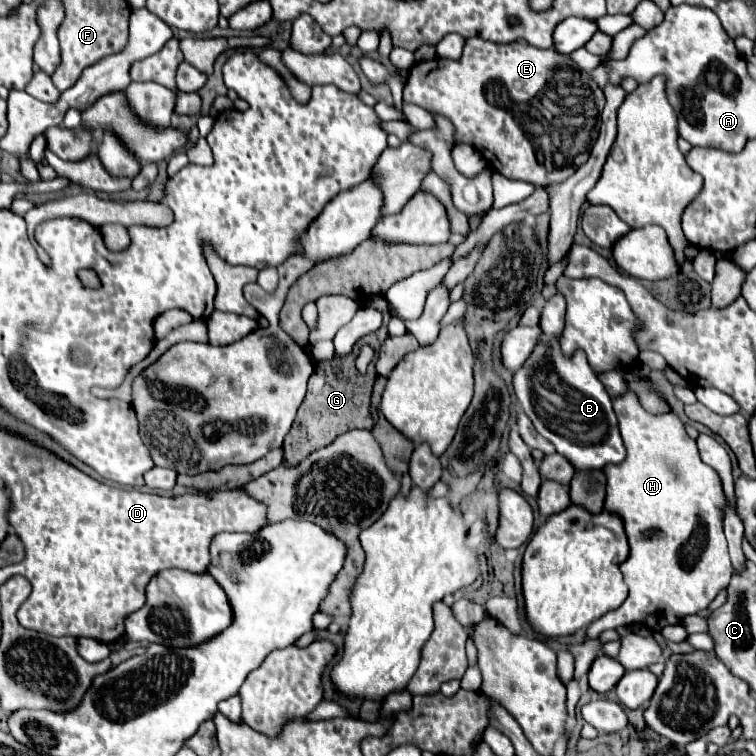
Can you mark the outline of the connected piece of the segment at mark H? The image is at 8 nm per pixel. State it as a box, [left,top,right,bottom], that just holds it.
[586,393,732,639]

